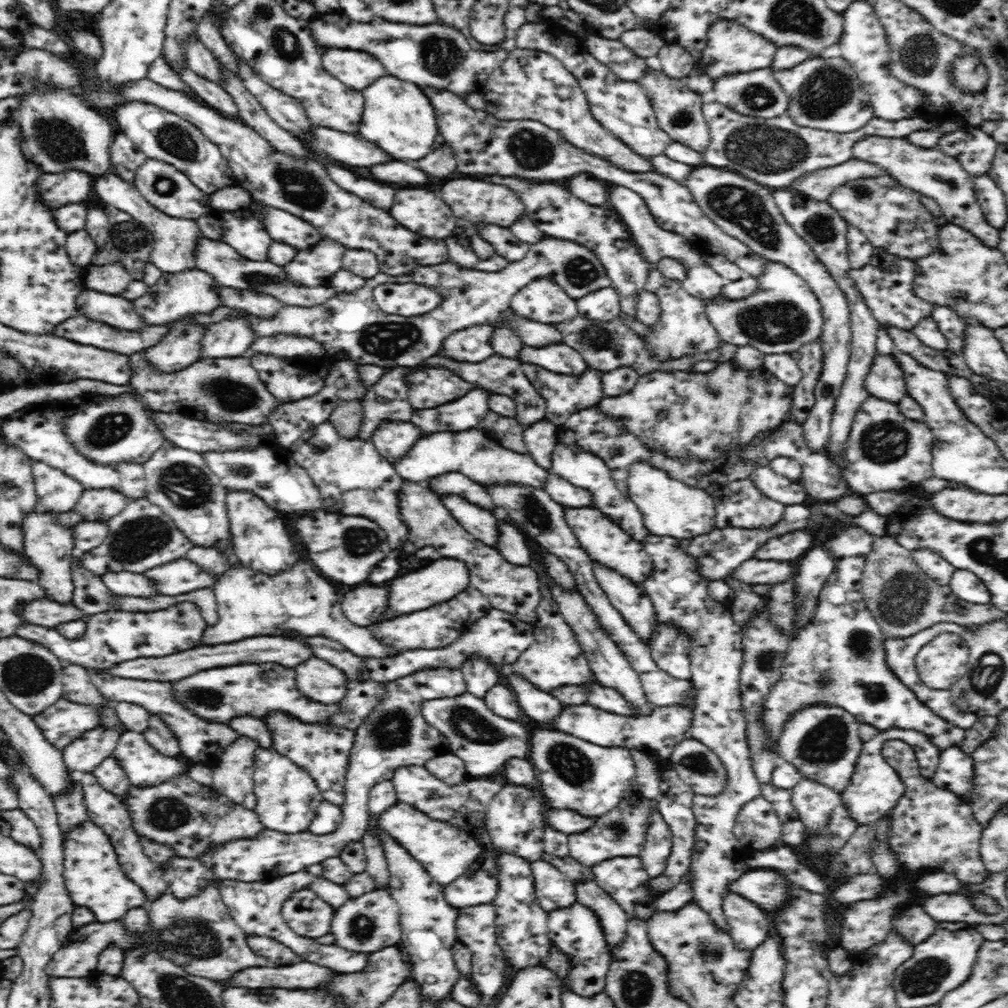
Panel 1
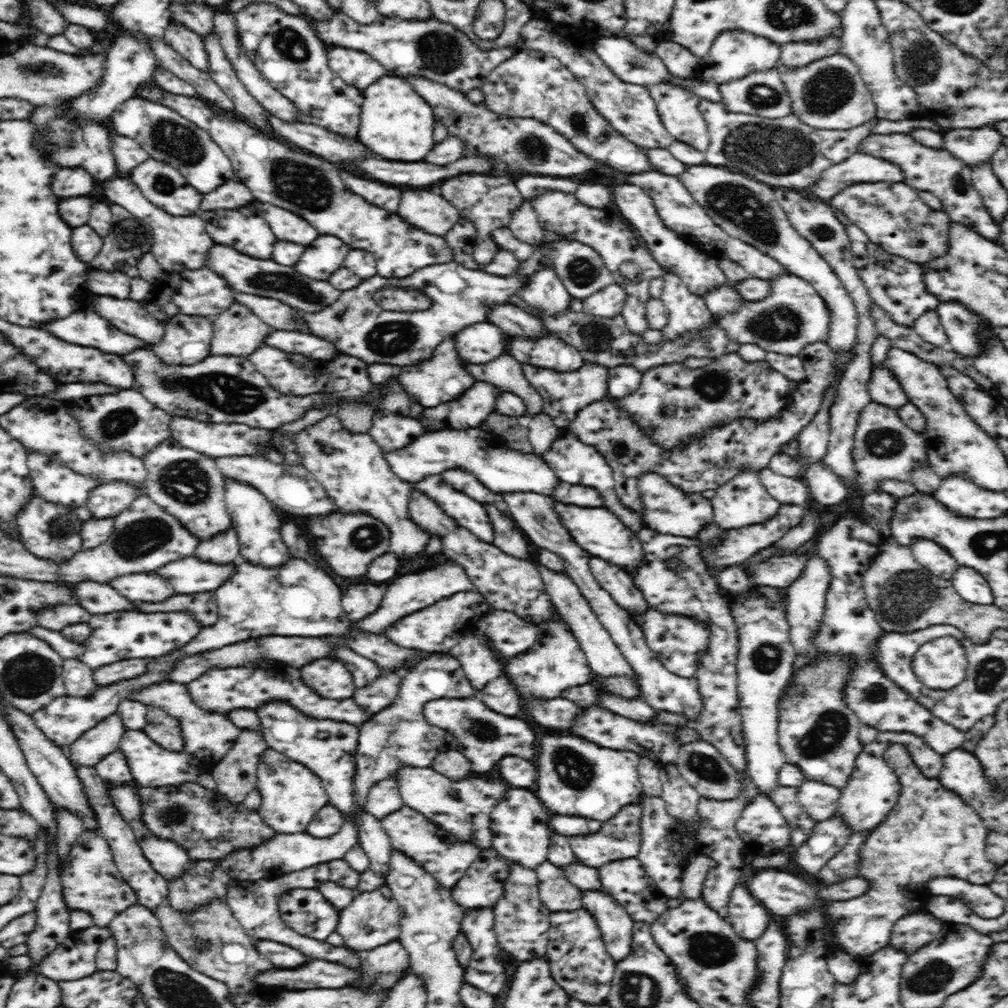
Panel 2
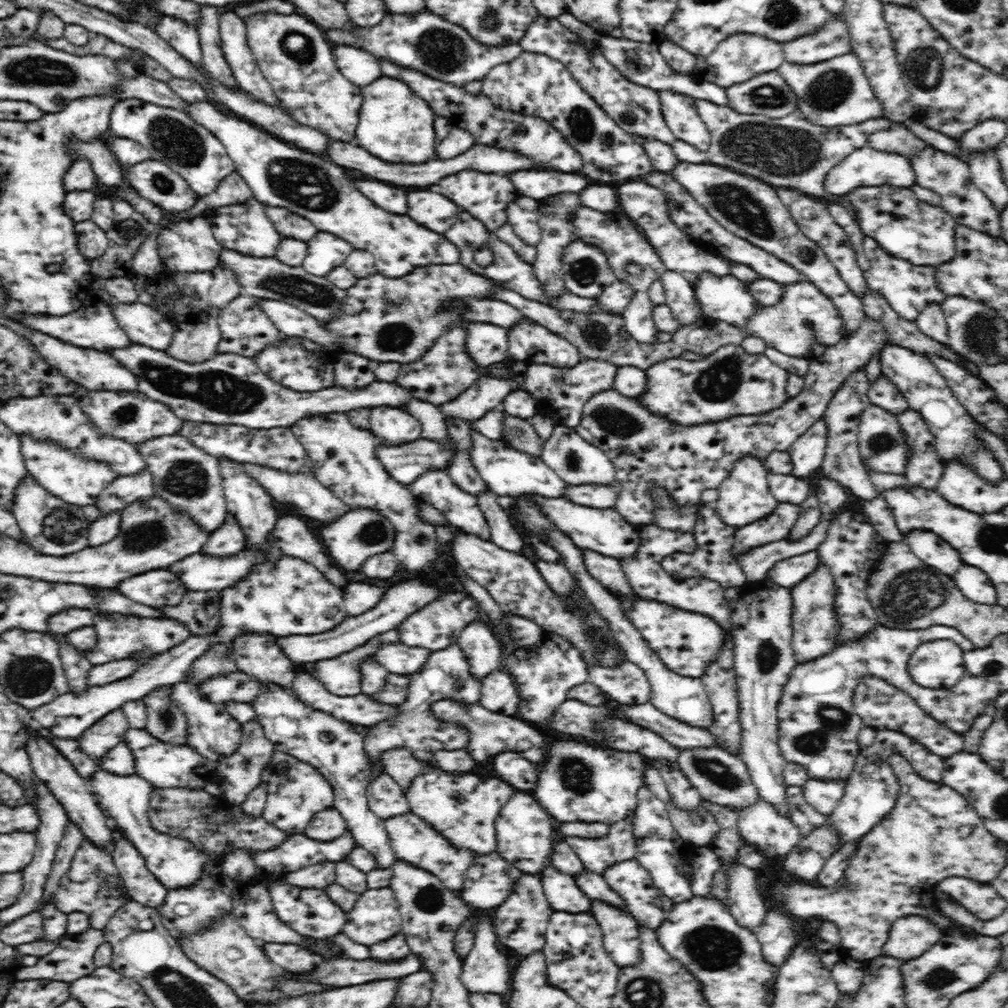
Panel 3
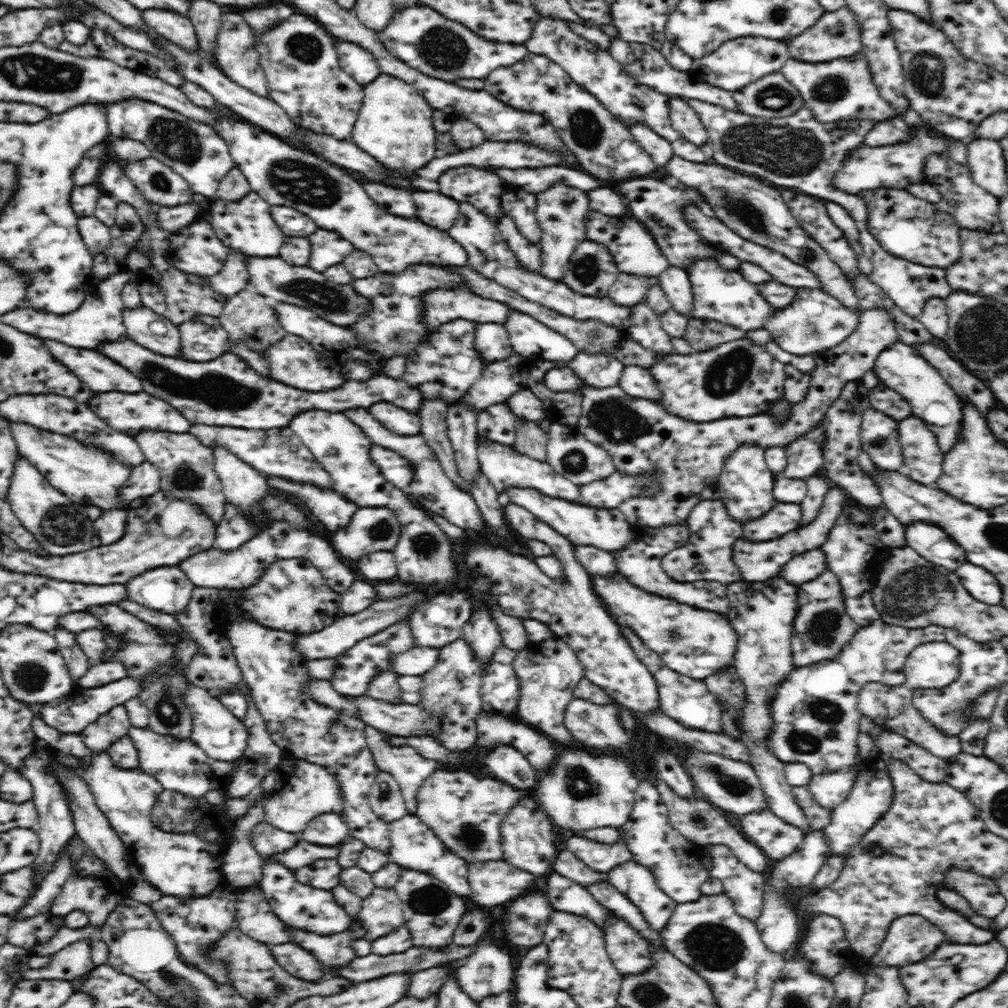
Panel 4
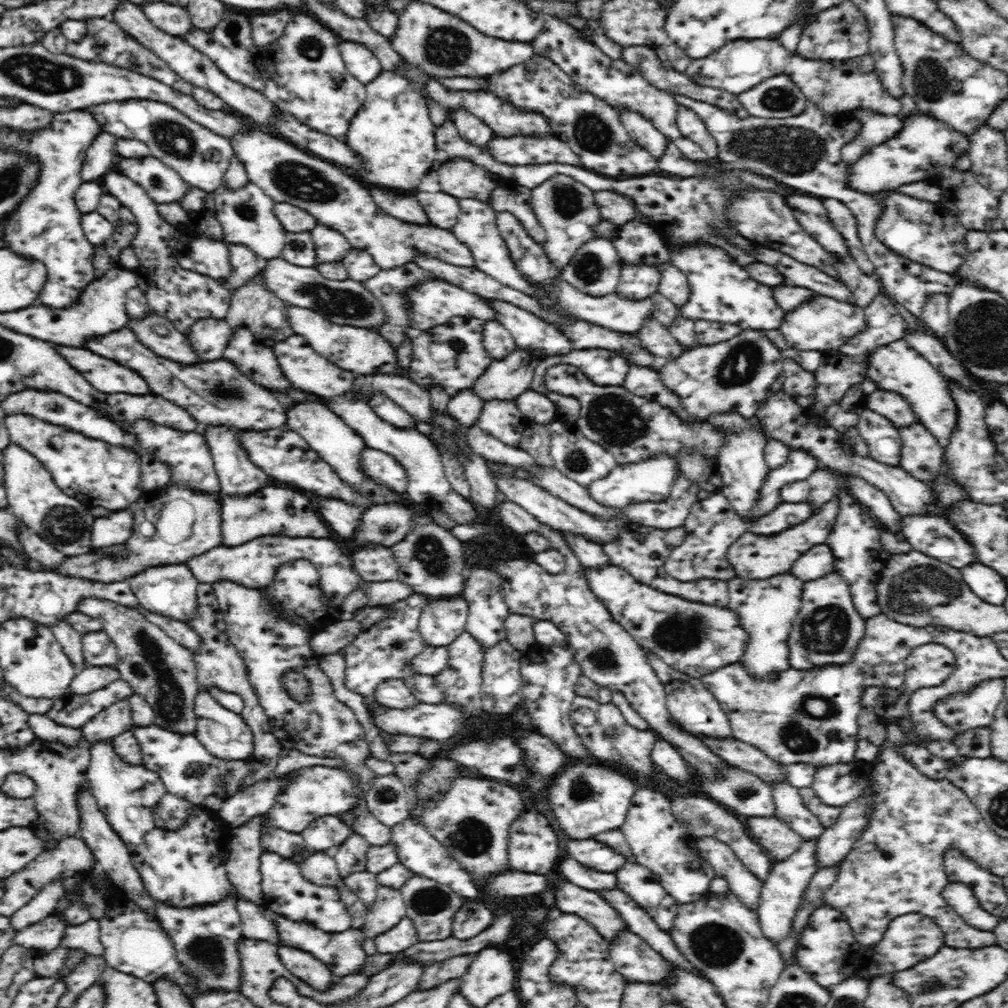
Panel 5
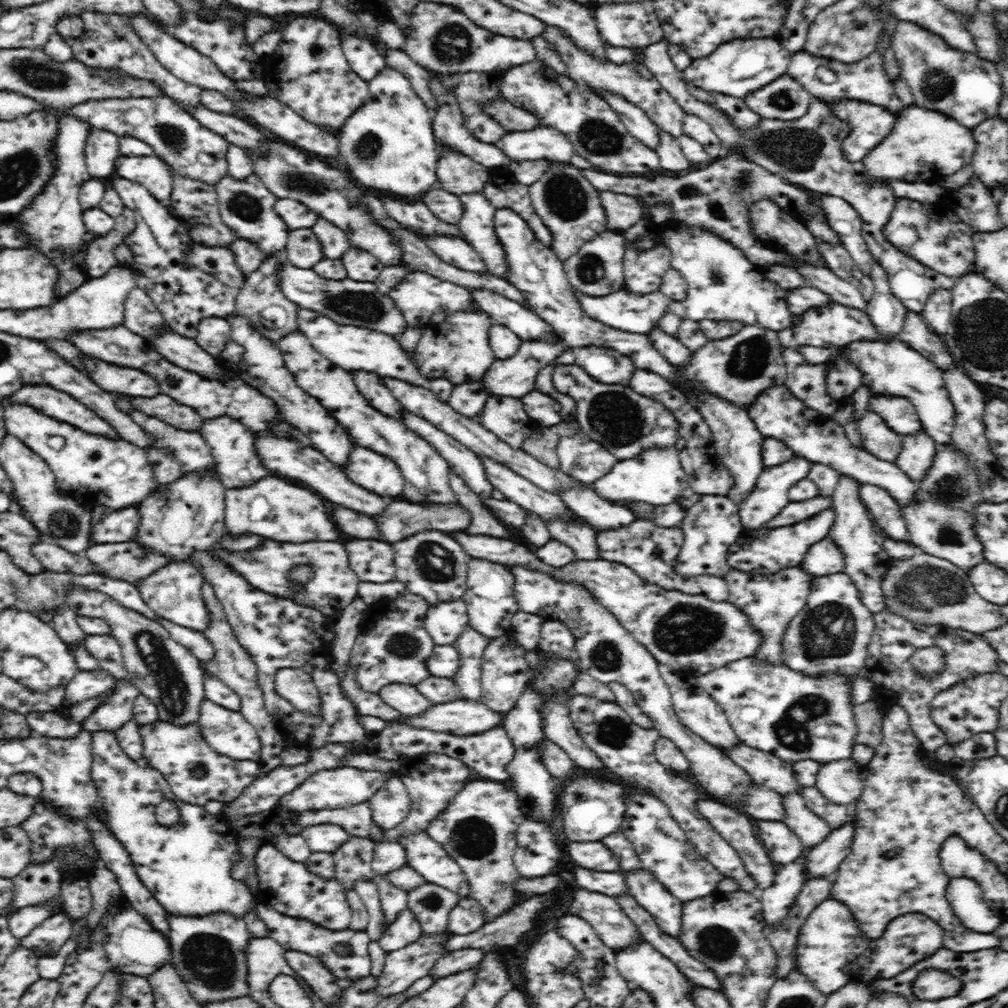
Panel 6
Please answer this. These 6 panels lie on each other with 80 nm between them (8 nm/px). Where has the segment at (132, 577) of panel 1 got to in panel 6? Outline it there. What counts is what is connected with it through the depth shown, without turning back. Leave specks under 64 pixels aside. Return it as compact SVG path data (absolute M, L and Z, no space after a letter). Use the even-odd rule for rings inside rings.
M176 561L163 566L140 580L137 584L142 600L160 617L174 624L188 627L204 634L210 624L210 615L201 595L205 579L202 573L189 561ZM176 606L176 608L166 608Z

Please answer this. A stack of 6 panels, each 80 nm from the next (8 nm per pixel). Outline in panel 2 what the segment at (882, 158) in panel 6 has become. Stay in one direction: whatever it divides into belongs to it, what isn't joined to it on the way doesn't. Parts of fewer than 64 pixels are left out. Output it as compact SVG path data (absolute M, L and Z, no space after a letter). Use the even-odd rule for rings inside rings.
M854 154L842 164L834 164L824 170L814 186L810 187L810 192L816 194L815 198L827 201L851 184L886 180L902 183L904 177L896 164L872 158L868 154Z

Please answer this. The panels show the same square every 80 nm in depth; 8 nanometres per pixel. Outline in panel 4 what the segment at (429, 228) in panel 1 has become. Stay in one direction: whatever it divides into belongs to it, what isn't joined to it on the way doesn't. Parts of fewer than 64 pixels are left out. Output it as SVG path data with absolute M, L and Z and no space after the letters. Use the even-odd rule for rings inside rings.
M414 192L415 216L424 224L447 231L459 218L460 203L444 193Z

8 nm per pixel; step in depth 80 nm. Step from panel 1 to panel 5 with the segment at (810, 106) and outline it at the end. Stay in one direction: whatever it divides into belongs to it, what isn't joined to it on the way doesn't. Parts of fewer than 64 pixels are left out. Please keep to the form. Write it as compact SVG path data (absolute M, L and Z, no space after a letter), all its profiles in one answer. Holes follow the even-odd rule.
M865 54L847 61L808 60L800 56L789 58L784 74L787 74L804 93L809 103L815 104L823 114L848 115L852 110L871 110L886 116L897 115L901 111L900 99L885 91L875 73L874 59ZM822 69L828 71L826 80L820 77Z

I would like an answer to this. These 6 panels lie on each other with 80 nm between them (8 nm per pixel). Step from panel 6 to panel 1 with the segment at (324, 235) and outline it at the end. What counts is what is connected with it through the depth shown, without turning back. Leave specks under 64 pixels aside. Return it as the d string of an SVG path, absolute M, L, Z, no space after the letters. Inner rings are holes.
M329 238L322 240L308 252L298 252L294 260L283 266L287 281L298 286L329 285L334 272L342 268L342 257L347 248Z

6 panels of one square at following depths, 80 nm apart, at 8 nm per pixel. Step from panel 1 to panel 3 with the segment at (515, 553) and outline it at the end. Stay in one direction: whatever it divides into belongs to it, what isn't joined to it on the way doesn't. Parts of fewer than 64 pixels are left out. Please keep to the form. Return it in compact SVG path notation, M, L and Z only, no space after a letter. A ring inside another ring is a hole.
M487 488L487 492L481 493L476 498L480 510L486 517L486 522L490 524L492 543L496 544L497 547L504 548L505 551L517 552L518 554L524 546L523 533L516 526L507 510L502 509L496 503L498 496Z

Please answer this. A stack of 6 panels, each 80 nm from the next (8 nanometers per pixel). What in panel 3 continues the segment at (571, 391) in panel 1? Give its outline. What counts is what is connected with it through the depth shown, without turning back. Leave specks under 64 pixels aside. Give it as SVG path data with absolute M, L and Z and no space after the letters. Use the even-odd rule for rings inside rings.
M582 357L581 362L573 368L566 369L546 364L526 365L524 390L532 394L533 398L539 402L544 412L553 420L555 425L575 428L580 425L582 416L581 412L586 402L597 393L608 391L614 384L614 376L616 376L616 366L608 361L592 360L592 358Z

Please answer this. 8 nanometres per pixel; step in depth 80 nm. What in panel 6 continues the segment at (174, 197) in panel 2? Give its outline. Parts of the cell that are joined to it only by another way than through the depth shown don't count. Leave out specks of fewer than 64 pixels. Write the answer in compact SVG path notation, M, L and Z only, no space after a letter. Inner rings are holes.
M155 155L120 156L116 160L114 175L136 181L156 200L168 203L172 196L172 186L174 186L172 168Z

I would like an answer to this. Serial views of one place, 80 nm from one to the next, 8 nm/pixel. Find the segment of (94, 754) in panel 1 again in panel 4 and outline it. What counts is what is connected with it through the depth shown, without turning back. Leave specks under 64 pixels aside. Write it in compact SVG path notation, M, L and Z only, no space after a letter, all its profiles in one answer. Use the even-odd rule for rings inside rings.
M118 704L88 724L79 734L91 752L100 752L110 748L118 738L127 736L131 727L125 705Z

